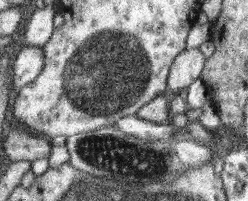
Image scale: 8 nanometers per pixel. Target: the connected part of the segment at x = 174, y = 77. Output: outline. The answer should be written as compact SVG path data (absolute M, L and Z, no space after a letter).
M187 48L184 53L177 56L169 72L168 94L176 95L180 90L189 88L199 80L206 64L206 56L200 48Z

